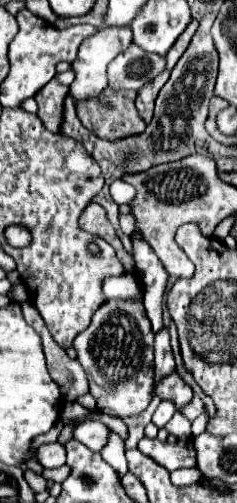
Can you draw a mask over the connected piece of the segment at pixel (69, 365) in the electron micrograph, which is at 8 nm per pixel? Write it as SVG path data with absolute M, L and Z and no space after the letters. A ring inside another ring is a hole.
M22 303L22 313L24 313L26 323L32 325L40 333L48 371L50 371L52 379L60 385L62 397L66 401L76 401L78 395L88 393L88 379L86 379L82 365L76 359L70 359L66 355L66 351L52 341L52 335L50 335L50 331L46 331L46 325L42 323L42 317L38 315L36 307L32 303ZM26 309L30 311L30 317L26 315Z

